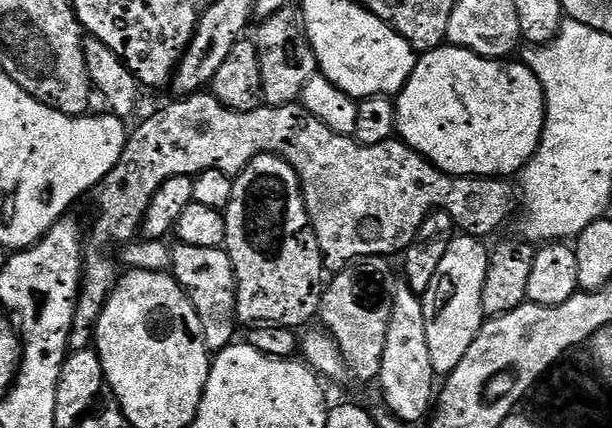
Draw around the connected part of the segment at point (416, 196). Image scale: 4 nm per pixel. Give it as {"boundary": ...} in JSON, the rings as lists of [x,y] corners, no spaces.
{"boundary":[[[192,94],[187,98],[176,99],[180,100],[158,109],[153,116],[146,117],[136,129],[131,129],[129,138],[124,143],[124,152],[114,170],[110,170],[110,174],[106,174],[104,181],[94,189],[96,221],[92,224],[92,233],[89,236],[87,233],[86,236],[84,279],[80,281],[80,297],[76,300],[76,314],[68,339],[69,352],[93,347],[96,323],[118,279],[118,264],[114,253],[121,246],[137,239],[138,233],[144,227],[144,215],[153,194],[170,178],[195,178],[199,172],[211,168],[222,170],[222,174],[235,178],[256,156],[274,154],[282,157],[290,162],[290,166],[294,166],[298,174],[304,191],[306,210],[312,228],[316,231],[325,269],[332,274],[341,272],[352,261],[362,260],[365,256],[392,258],[395,252],[407,252],[408,247],[420,235],[422,222],[426,222],[431,212],[446,211],[461,233],[489,238],[488,236],[494,235],[511,218],[512,211],[514,216],[518,208],[517,189],[513,185],[511,188],[507,179],[498,176],[450,176],[441,168],[435,168],[425,156],[415,152],[399,138],[387,140],[378,146],[359,144],[351,136],[343,136],[330,130],[330,126],[314,118],[314,114],[310,114],[310,110],[306,110],[299,103],[283,104],[277,108],[261,106],[249,112],[235,112],[222,106],[222,102],[218,102],[218,98],[211,94]]]}

